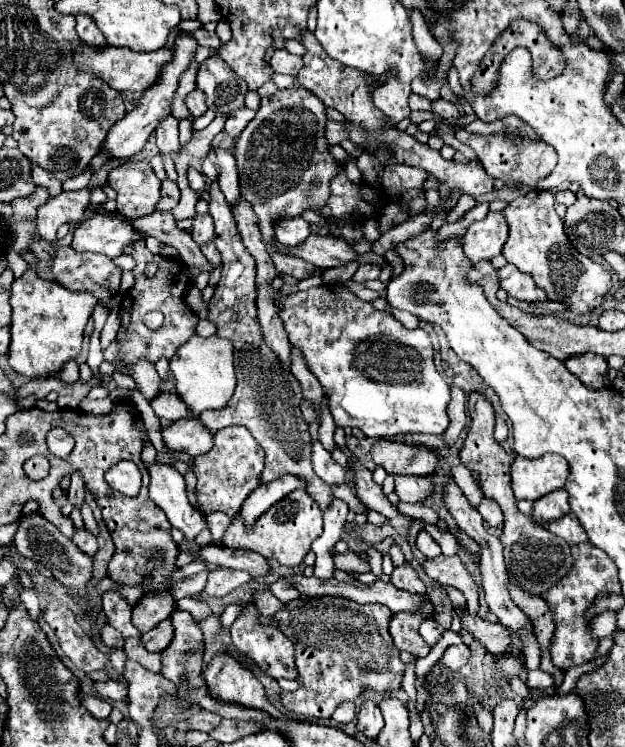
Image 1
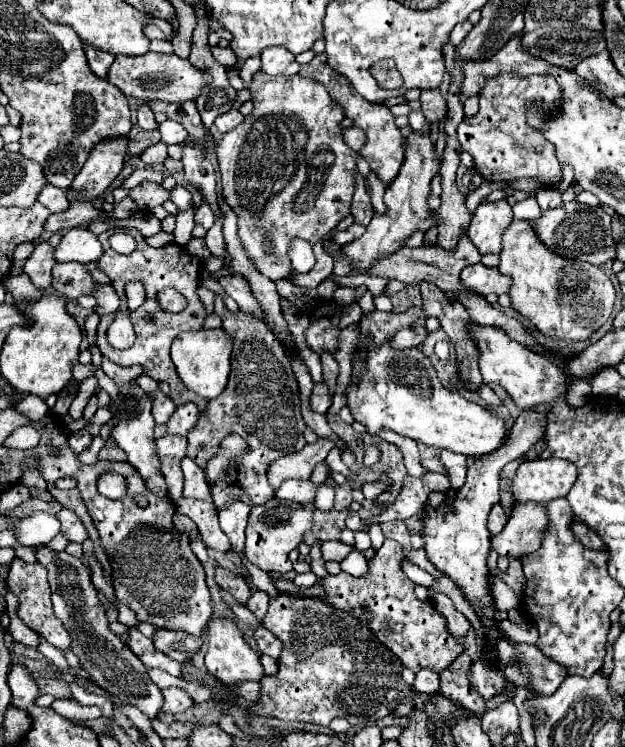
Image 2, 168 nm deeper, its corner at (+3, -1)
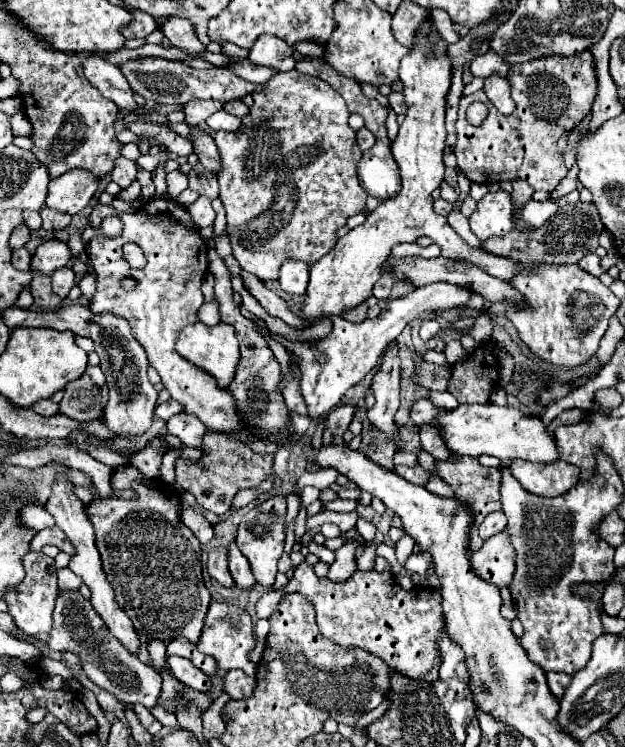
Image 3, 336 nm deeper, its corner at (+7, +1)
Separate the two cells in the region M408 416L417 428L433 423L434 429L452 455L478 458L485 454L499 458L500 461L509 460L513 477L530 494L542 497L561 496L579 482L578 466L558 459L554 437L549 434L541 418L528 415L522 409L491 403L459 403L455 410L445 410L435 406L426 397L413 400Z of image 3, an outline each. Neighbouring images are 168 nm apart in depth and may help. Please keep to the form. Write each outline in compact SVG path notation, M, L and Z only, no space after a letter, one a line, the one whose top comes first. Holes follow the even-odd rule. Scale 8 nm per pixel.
M426 397L413 400L408 416L417 428L433 423L452 455L478 458L485 454L511 463L517 459L536 463L549 463L558 459L554 437L549 434L541 418L528 415L522 409L491 403L459 403L455 410L445 410L435 406Z
M517 459L511 463L510 471L527 492L542 497L561 496L573 489L580 473L578 466L560 459L549 463Z

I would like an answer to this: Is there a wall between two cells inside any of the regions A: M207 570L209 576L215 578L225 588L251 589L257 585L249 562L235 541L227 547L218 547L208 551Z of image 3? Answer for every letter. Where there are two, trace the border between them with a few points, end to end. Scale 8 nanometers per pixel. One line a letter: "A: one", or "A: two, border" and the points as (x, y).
A: two, border (226, 547), (227, 567), (235, 585)

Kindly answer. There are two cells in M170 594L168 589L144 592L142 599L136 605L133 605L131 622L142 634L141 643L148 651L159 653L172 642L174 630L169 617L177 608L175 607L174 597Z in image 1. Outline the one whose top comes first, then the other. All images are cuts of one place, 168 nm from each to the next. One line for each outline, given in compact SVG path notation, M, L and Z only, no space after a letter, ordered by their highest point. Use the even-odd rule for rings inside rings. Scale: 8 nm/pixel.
M169 590L144 592L142 599L133 605L131 622L141 634L152 630L158 623L169 619L177 609Z
M164 619L152 630L142 634L141 643L148 651L159 653L159 651L163 651L172 642L173 633L171 619Z

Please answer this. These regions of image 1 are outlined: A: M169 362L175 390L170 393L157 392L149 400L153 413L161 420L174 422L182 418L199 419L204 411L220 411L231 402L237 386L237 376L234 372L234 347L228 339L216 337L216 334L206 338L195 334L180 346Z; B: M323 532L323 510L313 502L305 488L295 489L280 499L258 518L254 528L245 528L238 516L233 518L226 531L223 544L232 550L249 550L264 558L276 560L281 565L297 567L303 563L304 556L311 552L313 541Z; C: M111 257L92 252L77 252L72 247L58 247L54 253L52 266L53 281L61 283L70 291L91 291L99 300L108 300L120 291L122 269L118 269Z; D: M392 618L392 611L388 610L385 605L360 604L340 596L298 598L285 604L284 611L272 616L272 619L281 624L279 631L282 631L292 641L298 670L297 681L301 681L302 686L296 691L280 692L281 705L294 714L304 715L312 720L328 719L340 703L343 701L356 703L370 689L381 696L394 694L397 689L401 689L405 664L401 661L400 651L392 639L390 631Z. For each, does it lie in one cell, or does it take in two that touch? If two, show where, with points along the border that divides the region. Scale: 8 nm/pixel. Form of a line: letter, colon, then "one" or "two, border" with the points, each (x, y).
A: two, border (174, 390), (187, 409), (189, 417)
B: one
C: one
D: one

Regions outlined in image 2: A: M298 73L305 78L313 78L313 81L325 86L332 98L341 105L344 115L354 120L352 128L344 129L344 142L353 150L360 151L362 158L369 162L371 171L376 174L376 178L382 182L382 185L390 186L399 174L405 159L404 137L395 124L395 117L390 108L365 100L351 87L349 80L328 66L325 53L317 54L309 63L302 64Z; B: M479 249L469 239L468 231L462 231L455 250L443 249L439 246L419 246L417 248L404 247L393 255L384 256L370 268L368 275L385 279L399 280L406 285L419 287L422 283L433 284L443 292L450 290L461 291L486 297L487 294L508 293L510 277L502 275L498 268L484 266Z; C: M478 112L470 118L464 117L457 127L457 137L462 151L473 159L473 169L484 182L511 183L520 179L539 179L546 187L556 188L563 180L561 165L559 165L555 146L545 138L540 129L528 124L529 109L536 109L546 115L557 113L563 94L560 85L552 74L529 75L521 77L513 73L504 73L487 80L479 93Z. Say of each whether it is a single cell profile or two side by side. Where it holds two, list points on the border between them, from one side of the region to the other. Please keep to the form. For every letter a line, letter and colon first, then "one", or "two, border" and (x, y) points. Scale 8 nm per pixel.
A: two, border (354, 126), (357, 125), (365, 133), (365, 143), (360, 148), (360, 151)
B: two, border (479, 261), (469, 264), (460, 273), (459, 282), (461, 290)
C: one

